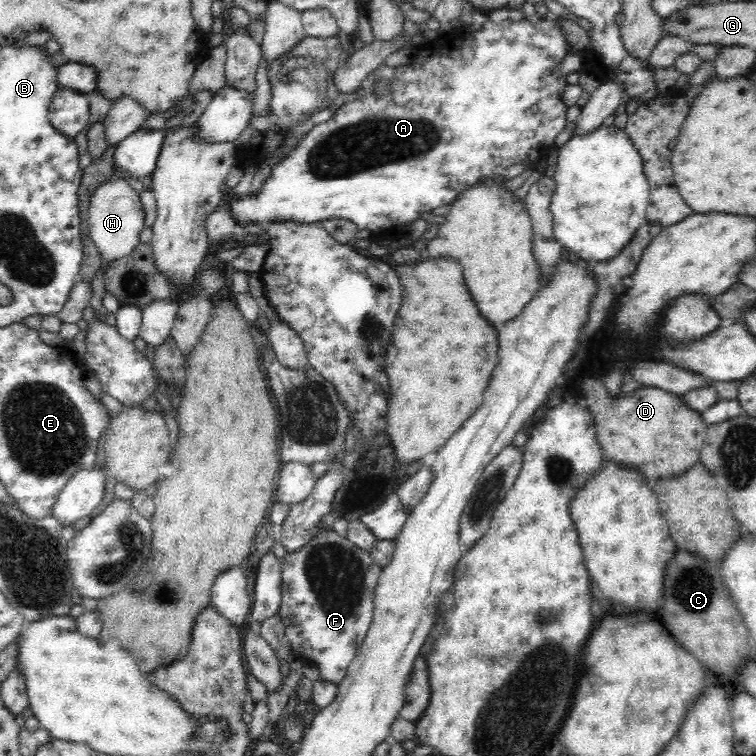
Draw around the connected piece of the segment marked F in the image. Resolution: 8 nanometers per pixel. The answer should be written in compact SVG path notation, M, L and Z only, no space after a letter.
M321 527L318 530L318 534L308 542L304 544L300 550L296 552L288 553L284 556L283 562L281 564L281 604L278 610L278 616L282 619L282 622L285 626L285 637L288 639L288 642L291 644L292 652L299 656L305 663L314 665L318 670L320 670L320 677L324 681L328 681L334 684L338 684L347 673L348 665L352 662L352 659L355 657L357 650L360 648L360 645L363 643L363 640L368 632L370 623L373 619L374 612L374 591L380 574L382 574L383 567L377 565L372 558L372 555L367 550L362 550L357 548L353 542L350 542L346 537L342 537L336 533L332 528L325 529Z

